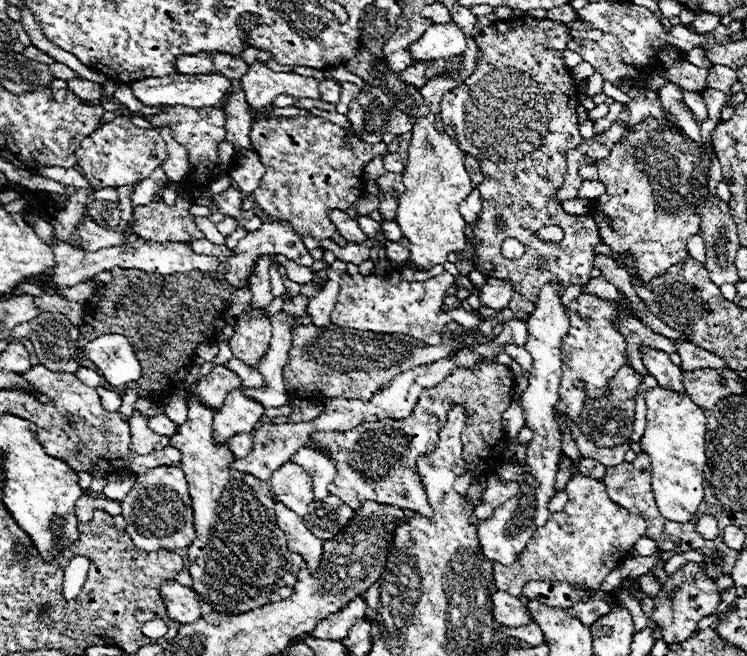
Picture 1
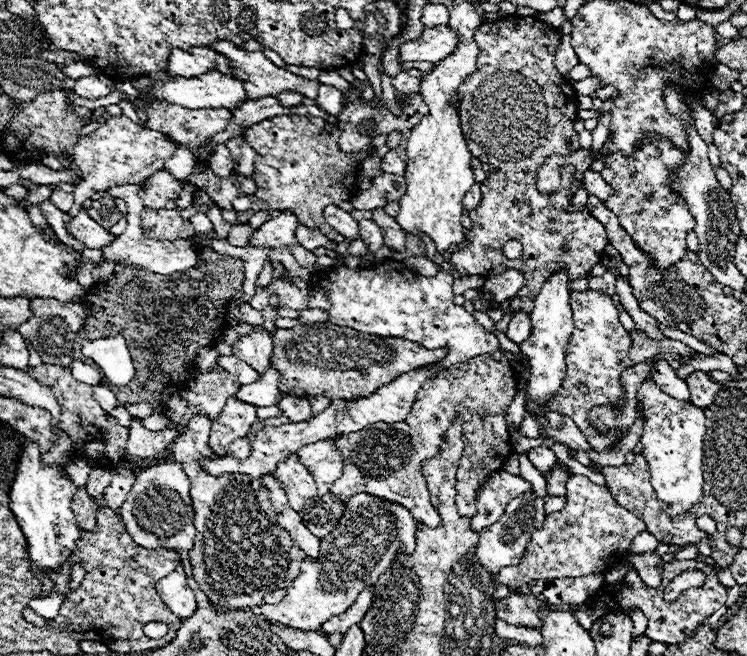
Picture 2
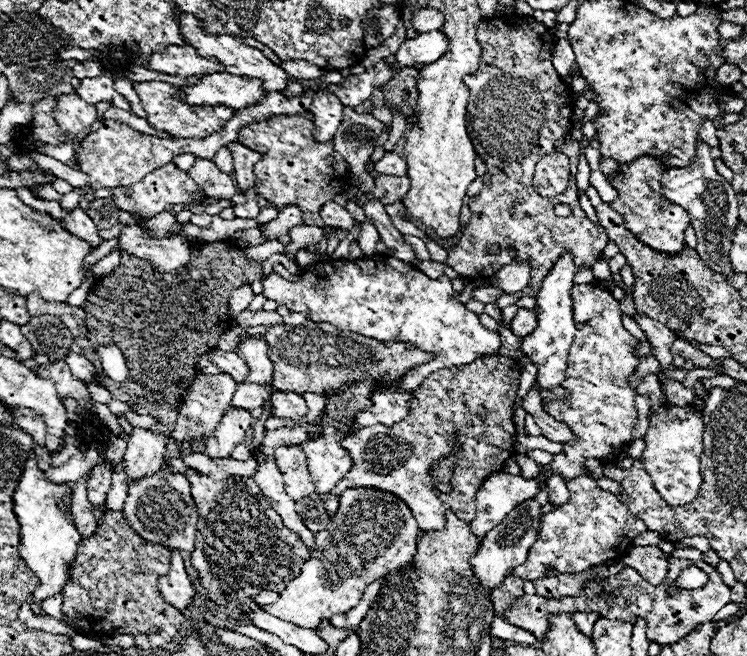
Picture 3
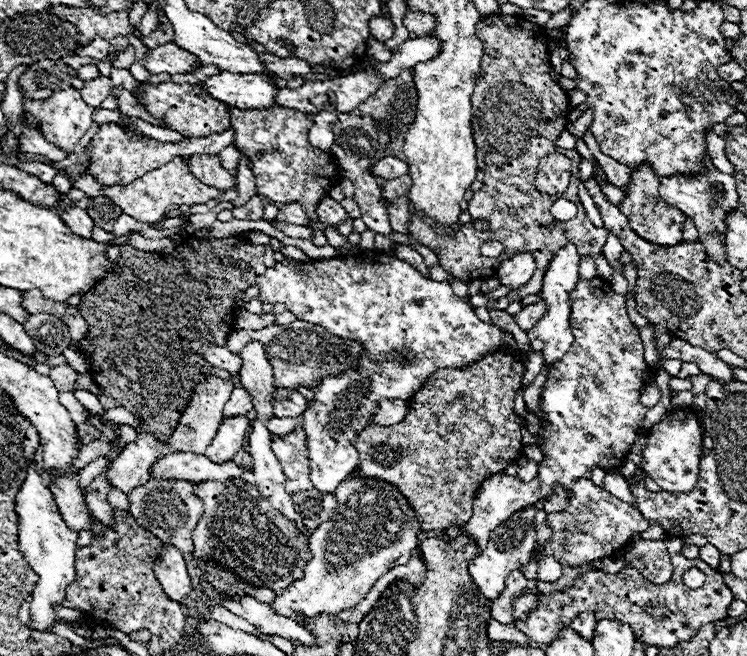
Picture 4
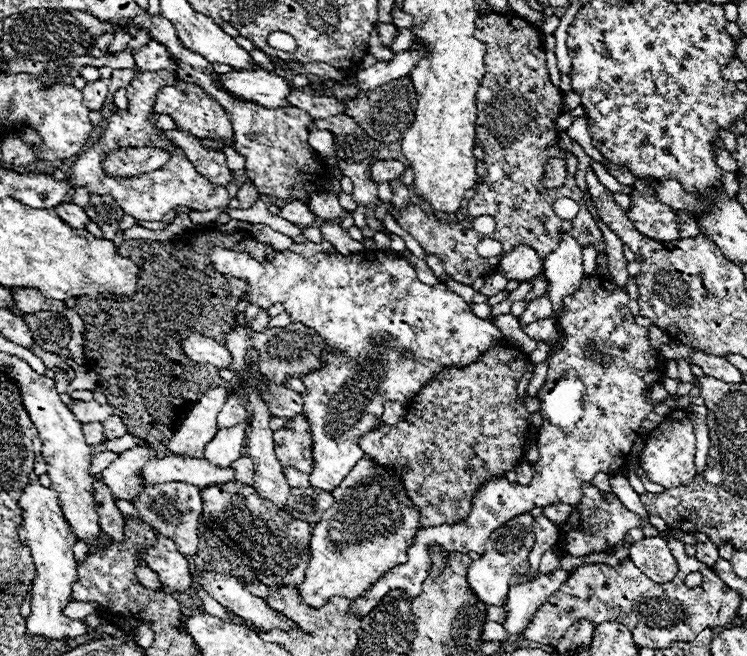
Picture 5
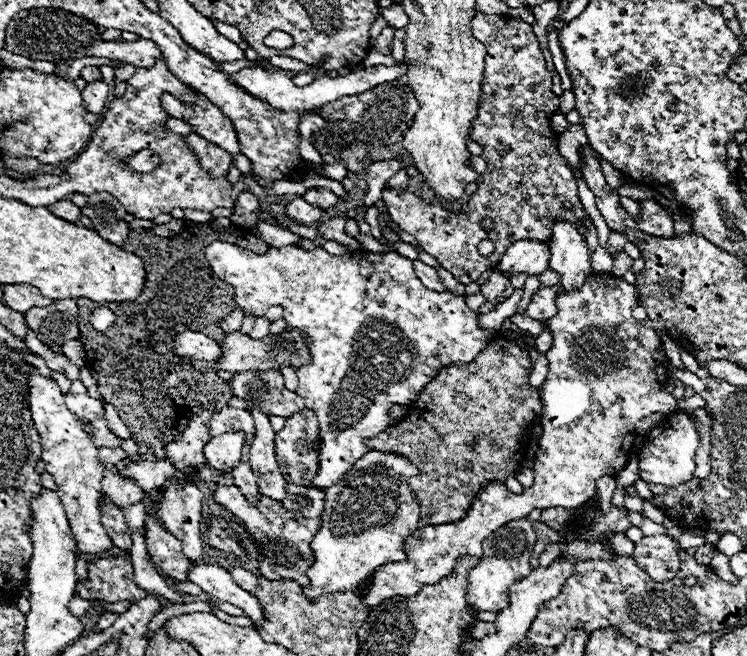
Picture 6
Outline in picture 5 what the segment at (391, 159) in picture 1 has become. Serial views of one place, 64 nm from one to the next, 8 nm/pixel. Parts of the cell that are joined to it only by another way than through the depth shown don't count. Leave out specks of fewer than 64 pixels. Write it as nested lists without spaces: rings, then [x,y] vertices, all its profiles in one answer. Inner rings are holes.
[[[378,160],[370,166],[370,180],[374,180],[376,184],[390,182],[396,176],[400,176],[404,170],[406,170],[406,166],[398,160]]]

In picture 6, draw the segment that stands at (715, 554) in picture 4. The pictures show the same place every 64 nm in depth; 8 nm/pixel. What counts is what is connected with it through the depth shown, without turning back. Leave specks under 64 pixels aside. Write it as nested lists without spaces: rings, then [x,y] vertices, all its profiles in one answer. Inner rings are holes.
[[[706,544],[706,546],[700,546],[700,548],[696,550],[694,558],[696,558],[700,564],[710,566],[710,562],[712,562],[712,554],[714,554],[714,546],[712,546],[712,544]]]

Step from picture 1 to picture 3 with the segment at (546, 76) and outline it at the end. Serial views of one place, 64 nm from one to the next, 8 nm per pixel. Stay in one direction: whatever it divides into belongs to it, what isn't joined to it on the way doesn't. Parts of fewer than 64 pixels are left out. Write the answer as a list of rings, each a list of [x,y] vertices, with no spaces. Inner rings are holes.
[[[508,14],[506,20],[500,16],[494,18],[484,18],[478,24],[476,30],[476,40],[480,40],[482,46],[482,58],[480,58],[480,68],[478,72],[470,78],[468,88],[470,88],[470,102],[468,102],[468,134],[474,144],[474,150],[484,158],[488,172],[492,180],[484,180],[482,192],[470,200],[470,212],[472,218],[468,226],[462,228],[462,236],[454,246],[448,246],[442,242],[442,248],[448,252],[448,260],[444,262],[450,266],[460,278],[466,280],[476,280],[476,278],[492,278],[504,264],[510,264],[510,254],[508,250],[514,248],[518,252],[518,260],[532,260],[532,280],[528,286],[513,294],[504,294],[496,300],[496,306],[502,310],[510,304],[514,304],[519,298],[524,296],[536,297],[540,284],[544,276],[550,272],[552,262],[560,258],[560,252],[572,250],[576,252],[576,266],[592,266],[600,256],[604,246],[608,244],[608,234],[602,226],[596,226],[586,218],[586,214],[580,208],[578,202],[578,188],[574,184],[574,174],[578,166],[578,156],[580,156],[580,146],[576,140],[568,140],[562,146],[554,146],[556,140],[568,136],[572,132],[572,112],[574,112],[574,96],[572,90],[562,84],[560,76],[556,74],[552,60],[550,60],[550,46],[552,46],[552,36],[550,30],[544,24],[538,24],[530,16],[520,16],[520,14]],[[552,152],[564,152],[572,160],[572,184],[558,196],[546,198],[540,196],[534,186],[532,186],[532,174],[536,162],[544,154]],[[566,202],[574,208],[574,214],[568,218],[558,218],[552,210],[556,204]],[[490,244],[498,244],[502,250],[500,254],[486,254],[486,248]]]

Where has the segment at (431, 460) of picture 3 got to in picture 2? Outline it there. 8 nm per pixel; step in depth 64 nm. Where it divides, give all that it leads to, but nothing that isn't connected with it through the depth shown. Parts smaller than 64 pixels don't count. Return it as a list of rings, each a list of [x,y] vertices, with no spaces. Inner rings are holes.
[[[482,354],[470,362],[442,370],[422,384],[410,416],[400,424],[372,424],[360,432],[334,436],[336,448],[340,448],[344,456],[344,476],[332,484],[330,492],[342,502],[356,492],[368,492],[402,504],[428,528],[440,526],[440,514],[430,502],[422,462],[440,452],[444,432],[452,426],[454,418],[462,418],[464,452],[459,470],[463,473],[456,474],[456,506],[460,516],[474,518],[478,488],[492,472],[502,470],[504,460],[510,456],[506,412],[516,396],[516,386],[518,374],[512,370],[510,362],[494,360],[490,354]]]

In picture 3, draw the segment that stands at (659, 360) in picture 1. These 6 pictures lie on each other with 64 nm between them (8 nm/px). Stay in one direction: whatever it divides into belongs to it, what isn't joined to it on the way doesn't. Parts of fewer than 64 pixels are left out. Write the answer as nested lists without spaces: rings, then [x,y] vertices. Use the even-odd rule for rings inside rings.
[[[674,380],[666,382],[666,396],[670,404],[676,404],[676,406],[690,406],[694,402],[694,392]]]

